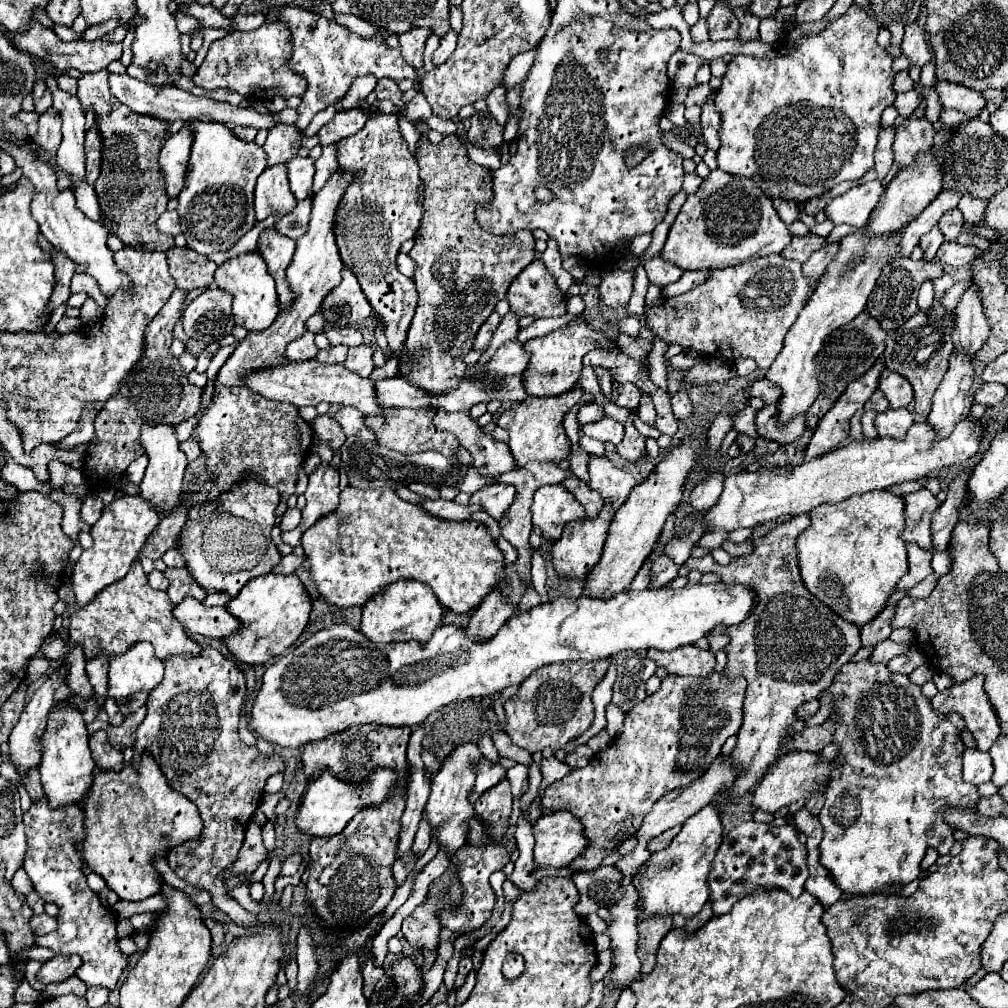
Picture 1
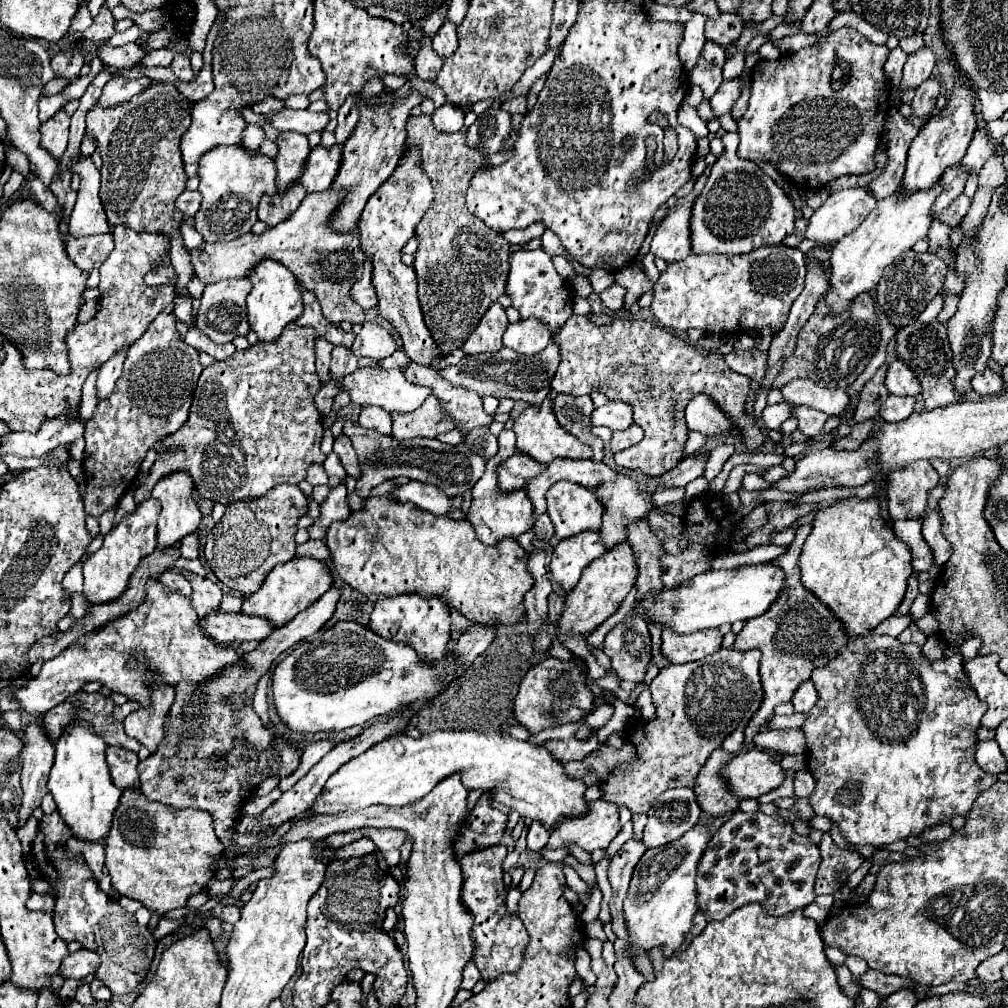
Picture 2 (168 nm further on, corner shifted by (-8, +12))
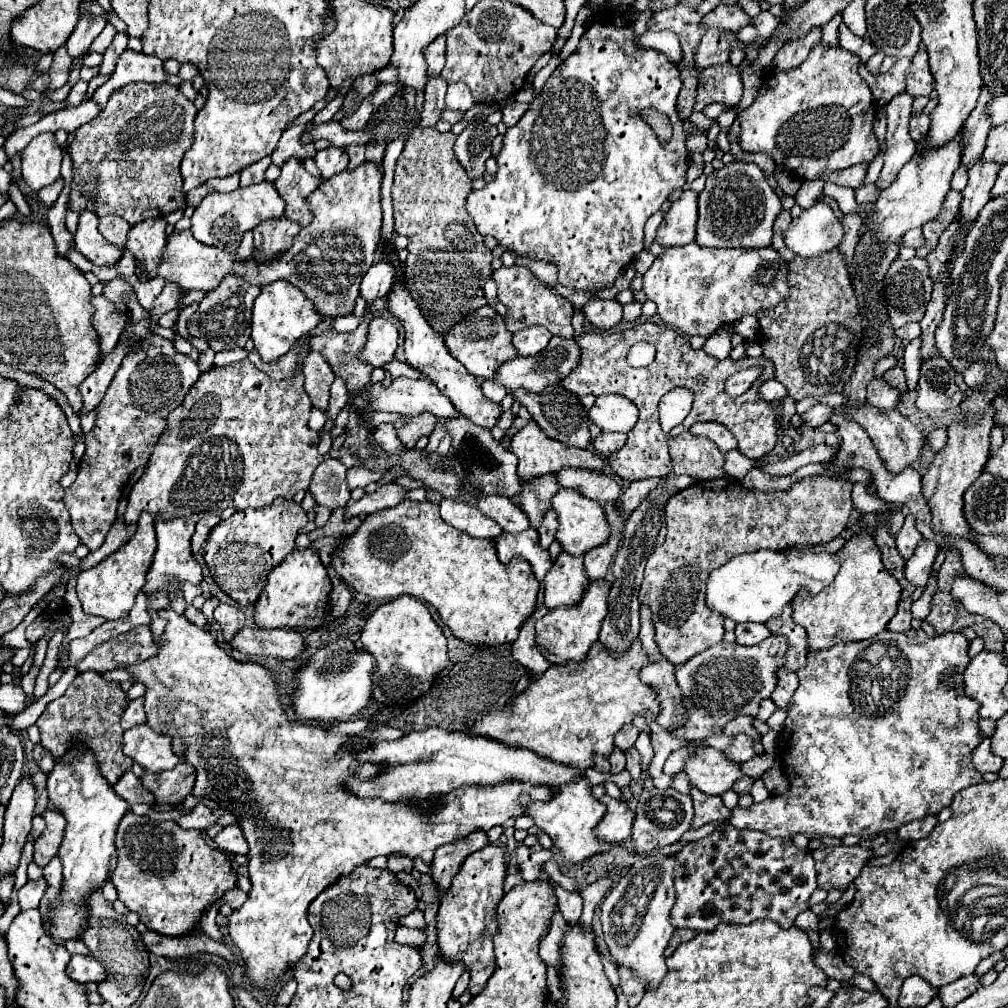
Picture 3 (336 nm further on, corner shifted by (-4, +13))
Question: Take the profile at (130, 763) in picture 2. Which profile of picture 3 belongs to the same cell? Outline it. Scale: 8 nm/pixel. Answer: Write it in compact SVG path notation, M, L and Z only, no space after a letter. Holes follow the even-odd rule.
M124 773L114 783L114 791L128 803L154 803L152 793L148 793L148 789L144 789L144 785L140 785L140 781L134 773Z

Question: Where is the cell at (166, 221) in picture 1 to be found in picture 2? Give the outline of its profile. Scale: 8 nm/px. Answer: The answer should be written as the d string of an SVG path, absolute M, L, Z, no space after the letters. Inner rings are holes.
M186 190L184 194L178 196L176 206L178 206L178 210L180 210L182 214L186 214L186 216L194 216L194 214L200 210L200 202L202 202L200 192L188 192L188 190Z

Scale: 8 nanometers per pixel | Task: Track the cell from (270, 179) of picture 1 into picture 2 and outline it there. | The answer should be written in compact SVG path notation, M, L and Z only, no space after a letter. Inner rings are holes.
M292 184L290 190L282 196L282 194L274 194L274 196L264 196L260 200L260 208L258 208L258 218L268 224L268 228L274 228L276 224L288 220L300 206L300 202L304 200L306 190L302 184Z

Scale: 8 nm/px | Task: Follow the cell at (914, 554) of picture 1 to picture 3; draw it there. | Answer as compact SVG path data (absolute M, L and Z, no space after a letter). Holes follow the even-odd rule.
M908 515L908 517L904 519L902 529L900 529L898 535L896 535L896 545L898 545L900 555L908 561L908 559L914 555L916 545L918 545L920 541L922 541L922 535L920 535L920 531L916 529L916 523L912 521L912 515Z

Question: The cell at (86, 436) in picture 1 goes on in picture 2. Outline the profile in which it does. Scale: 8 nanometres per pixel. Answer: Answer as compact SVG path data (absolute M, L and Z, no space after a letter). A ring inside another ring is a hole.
M124 346L124 350L120 354L114 354L112 358L108 358L108 362L104 362L104 366L100 366L100 372L98 372L98 398L100 400L108 398L116 380L120 378L126 352L128 352L128 346Z

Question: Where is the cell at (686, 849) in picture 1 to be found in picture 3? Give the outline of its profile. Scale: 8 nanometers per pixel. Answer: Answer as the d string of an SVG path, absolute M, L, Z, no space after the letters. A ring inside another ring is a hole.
M676 855L638 857L602 903L602 931L610 955L618 965L634 969L646 987L656 987L668 973L664 949L676 931L670 923L670 911L676 903L674 873Z

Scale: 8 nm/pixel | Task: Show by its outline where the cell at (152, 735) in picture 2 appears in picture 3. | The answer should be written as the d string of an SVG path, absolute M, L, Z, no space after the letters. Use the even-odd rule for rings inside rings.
M134 725L124 731L124 753L152 773L172 769L182 761L172 751L172 739L148 729L148 725Z

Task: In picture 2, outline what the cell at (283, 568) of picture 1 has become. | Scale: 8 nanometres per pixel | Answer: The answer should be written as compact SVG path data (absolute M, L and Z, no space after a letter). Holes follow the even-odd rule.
M308 540L306 544L296 548L296 556L312 556L316 560L328 560L330 550L328 550L324 540Z

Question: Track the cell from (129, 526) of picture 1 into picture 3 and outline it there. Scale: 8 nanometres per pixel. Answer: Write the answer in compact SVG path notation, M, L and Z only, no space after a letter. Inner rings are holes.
M144 511L140 515L136 533L118 551L114 551L108 559L100 561L98 565L94 565L90 569L84 569L78 575L76 591L78 591L78 597L82 601L82 609L90 615L104 617L106 621L126 617L134 605L138 591L142 591L142 587L146 583L146 571L150 569L154 551L156 551L154 517Z

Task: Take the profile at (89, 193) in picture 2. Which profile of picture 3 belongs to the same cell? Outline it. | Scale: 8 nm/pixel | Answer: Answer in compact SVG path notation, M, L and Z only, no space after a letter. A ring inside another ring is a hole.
M90 209L80 213L78 229L74 233L74 247L96 265L114 265L122 257L120 249L104 241L98 231L98 215Z

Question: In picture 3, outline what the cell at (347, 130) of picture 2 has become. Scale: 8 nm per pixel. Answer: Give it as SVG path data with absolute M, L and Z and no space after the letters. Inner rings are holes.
M350 145L350 147L344 147L344 151L350 157L348 169L356 169L358 165L364 163L364 145Z

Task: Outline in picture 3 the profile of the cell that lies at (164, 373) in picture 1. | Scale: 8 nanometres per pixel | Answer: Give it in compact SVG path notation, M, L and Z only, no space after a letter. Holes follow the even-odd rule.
M150 331L140 345L128 353L116 371L102 403L96 407L96 425L84 437L86 453L78 465L78 479L66 489L66 505L72 525L90 551L96 551L116 519L118 501L130 475L148 463L152 445L166 427L170 411L184 401L188 389L200 377L200 367L180 355L172 341Z

